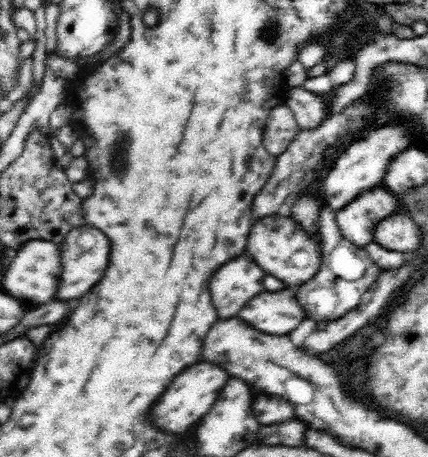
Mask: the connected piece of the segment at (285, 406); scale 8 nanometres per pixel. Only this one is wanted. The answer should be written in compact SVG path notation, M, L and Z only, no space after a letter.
M256 392L252 402L252 413L261 425L299 420L290 402L280 395L264 392Z

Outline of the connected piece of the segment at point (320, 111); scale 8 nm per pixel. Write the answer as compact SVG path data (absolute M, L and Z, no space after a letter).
M290 87L283 99L292 110L300 130L315 127L328 118L329 94L314 94L304 87Z

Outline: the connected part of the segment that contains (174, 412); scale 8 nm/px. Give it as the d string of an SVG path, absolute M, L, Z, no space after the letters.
M204 360L186 367L177 377L174 377L168 390L164 392L162 402L158 402L158 406L154 408L154 420L158 422L160 428L170 434L184 432L184 430L190 432L200 417L206 415L214 402L217 402L218 395L231 377L224 367Z

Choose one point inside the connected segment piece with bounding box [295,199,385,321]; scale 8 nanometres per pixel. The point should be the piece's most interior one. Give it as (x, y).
(346, 273)

